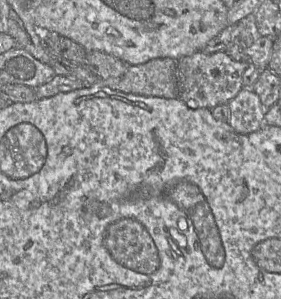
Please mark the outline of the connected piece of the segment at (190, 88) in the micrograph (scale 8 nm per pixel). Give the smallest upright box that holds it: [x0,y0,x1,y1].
[177,51,248,109]

